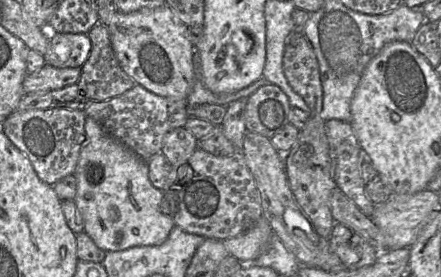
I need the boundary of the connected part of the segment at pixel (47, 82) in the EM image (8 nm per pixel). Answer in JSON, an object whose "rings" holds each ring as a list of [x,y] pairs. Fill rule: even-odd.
{"rings":[[[45,63],[38,71],[28,73],[23,80],[25,94],[64,88],[78,82],[81,68],[55,68]]]}

